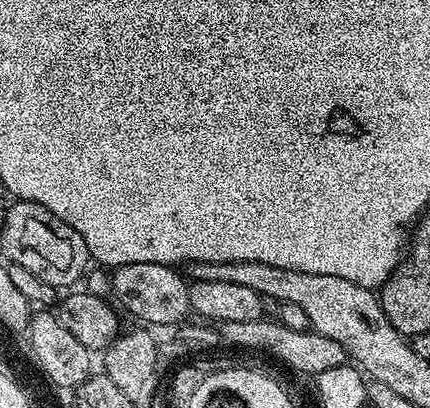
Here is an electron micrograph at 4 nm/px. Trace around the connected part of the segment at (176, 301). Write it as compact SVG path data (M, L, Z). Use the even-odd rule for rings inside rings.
M133 263L113 268L110 286L113 298L118 298L117 306L124 307L128 314L146 323L159 323L170 328L181 324L191 314L190 289L187 280L174 271L177 270L165 263Z

